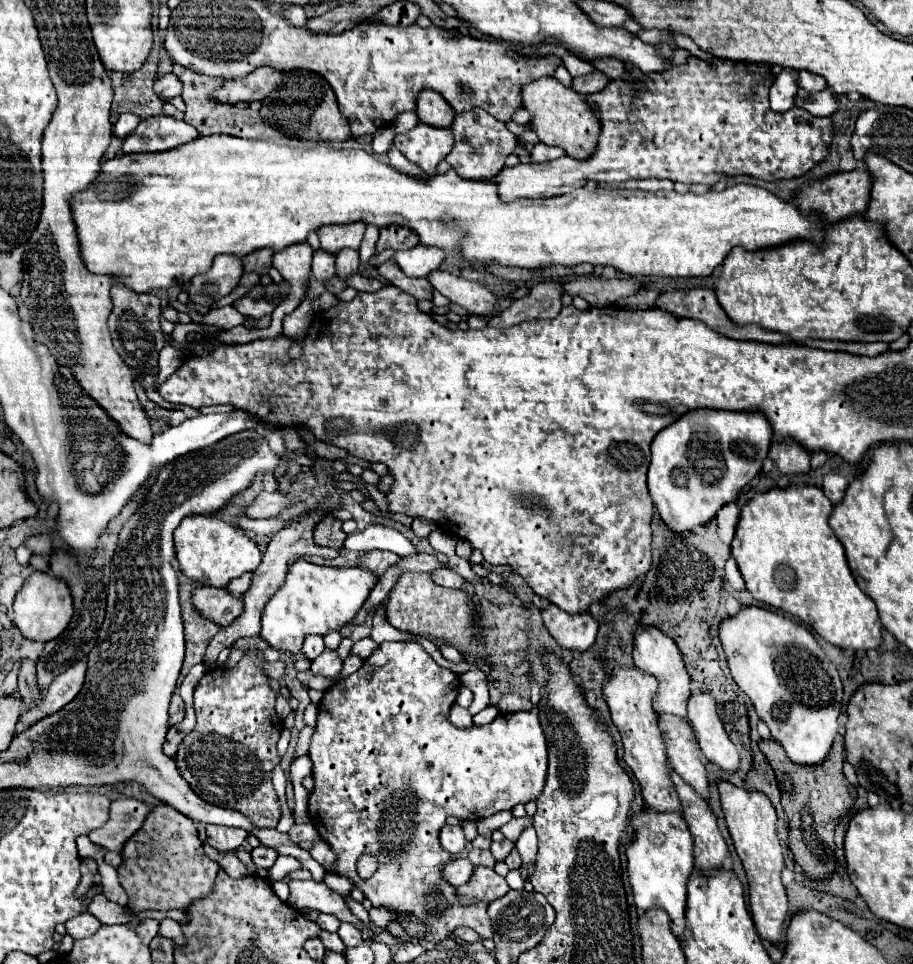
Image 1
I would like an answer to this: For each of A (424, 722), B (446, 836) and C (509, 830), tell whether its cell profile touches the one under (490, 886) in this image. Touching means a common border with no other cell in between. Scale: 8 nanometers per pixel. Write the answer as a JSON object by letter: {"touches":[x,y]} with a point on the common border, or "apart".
{"A":{"touches":[478,898]},"B":"apart","C":"apart"}

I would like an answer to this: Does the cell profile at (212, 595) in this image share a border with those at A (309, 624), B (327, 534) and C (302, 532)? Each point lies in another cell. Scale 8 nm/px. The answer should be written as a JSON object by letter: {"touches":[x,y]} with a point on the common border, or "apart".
{"A":"apart","B":"apart","C":{"touches":[238,616]}}

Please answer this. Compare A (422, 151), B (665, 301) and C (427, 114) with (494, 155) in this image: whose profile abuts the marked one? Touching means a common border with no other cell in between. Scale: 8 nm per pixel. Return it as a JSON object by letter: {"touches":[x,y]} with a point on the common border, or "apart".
{"A":{"touches":[452,144]},"B":"apart","C":{"touches":[453,120]}}

